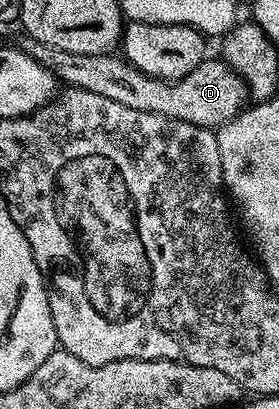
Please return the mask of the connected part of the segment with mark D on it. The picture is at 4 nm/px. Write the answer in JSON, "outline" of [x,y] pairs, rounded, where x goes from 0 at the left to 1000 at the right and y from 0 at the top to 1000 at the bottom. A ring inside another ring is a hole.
{"outline":[[[108,93],[86,100],[75,108],[82,125],[179,166],[229,208],[362,230],[362,240],[434,249],[434,259],[462,259],[462,269],[591,279],[591,289],[781,318],[892,254],[885,205],[796,142],[728,147],[706,171],[677,171],[677,181],[645,196],[581,196],[491,171],[491,161],[427,132],[247,132]]]}

